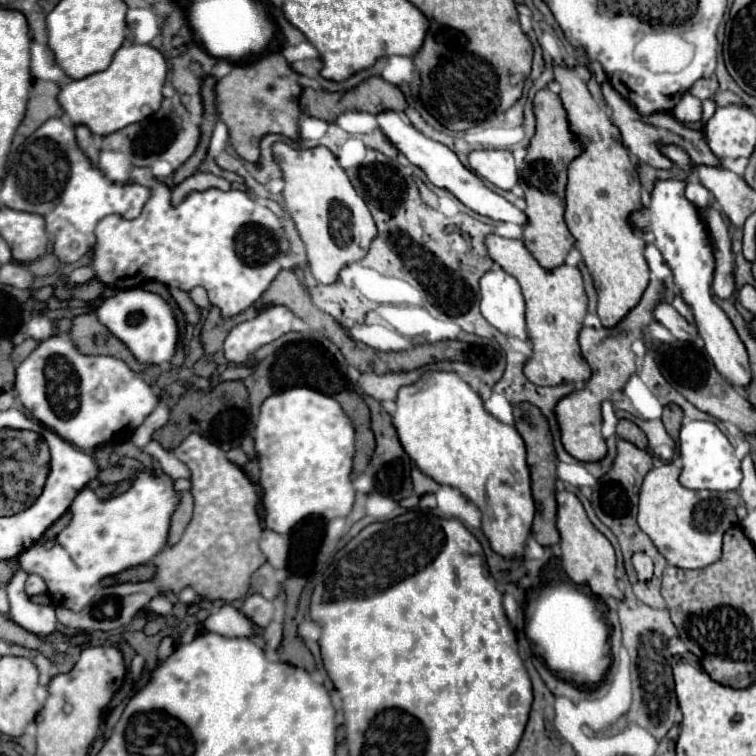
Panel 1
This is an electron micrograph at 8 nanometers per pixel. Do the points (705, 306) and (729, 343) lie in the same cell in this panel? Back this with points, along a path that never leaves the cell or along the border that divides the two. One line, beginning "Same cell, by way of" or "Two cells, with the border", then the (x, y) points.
Same cell, by way of (728, 340)

